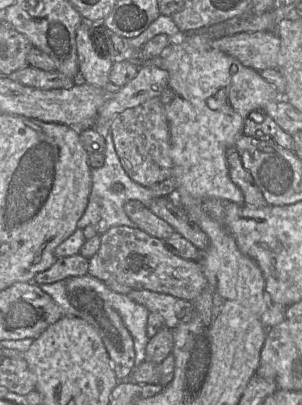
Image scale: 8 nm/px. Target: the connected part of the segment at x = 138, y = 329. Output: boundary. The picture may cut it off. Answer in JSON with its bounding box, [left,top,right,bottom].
[106,290,150,366]

